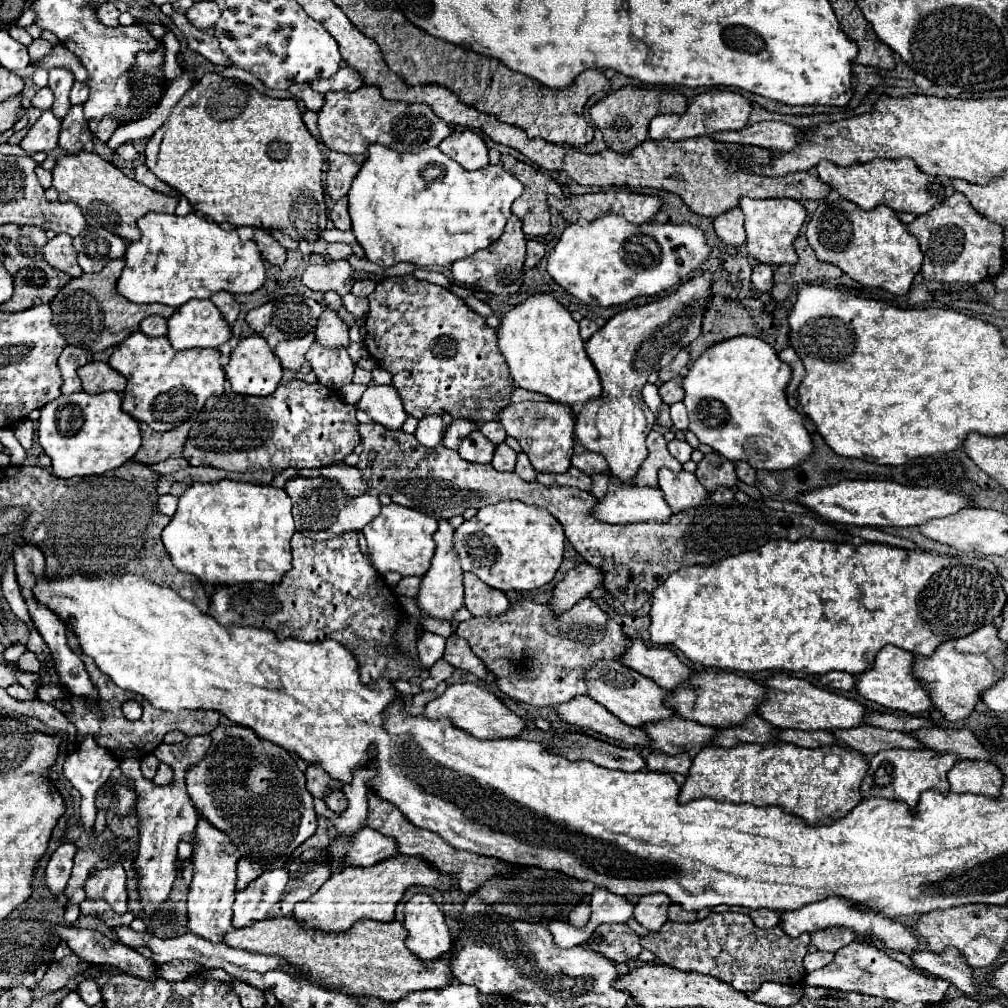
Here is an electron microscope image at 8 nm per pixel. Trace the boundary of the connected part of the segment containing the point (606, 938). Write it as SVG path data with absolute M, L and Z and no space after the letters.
M601 924L587 944L613 962L635 960L643 950L639 936L627 924Z

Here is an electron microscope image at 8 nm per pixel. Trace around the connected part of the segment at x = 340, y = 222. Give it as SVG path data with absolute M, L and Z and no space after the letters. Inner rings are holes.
M347 196L339 198L331 210L331 220L337 230L351 230L351 218L347 212Z

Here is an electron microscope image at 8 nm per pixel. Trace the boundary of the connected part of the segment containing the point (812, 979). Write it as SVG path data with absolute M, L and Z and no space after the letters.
M853 940L851 944L843 946L837 954L833 954L833 952L807 954L805 956L805 970L811 972L811 974L805 976L807 986L833 988L833 990L843 990L843 992L859 992L859 994L889 998L889 1000L895 1000L895 1002L901 1002L901 1004L915 1004L915 1002L937 1004L945 998L945 994L951 986L945 980L935 980L935 978L927 978L923 974L911 972L911 968L907 968L907 966L899 964L897 960L889 958L883 950L871 946L869 942L861 942L861 940Z

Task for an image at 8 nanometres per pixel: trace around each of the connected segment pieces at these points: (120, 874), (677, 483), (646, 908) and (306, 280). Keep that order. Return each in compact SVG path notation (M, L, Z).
M115 862L113 866L105 870L97 870L95 876L91 876L85 882L87 898L103 896L105 902L115 910L117 914L127 912L127 888L125 888L125 870L121 862Z
M669 468L659 470L659 488L665 492L665 500L673 512L697 508L705 502L707 492L695 478L695 474L681 470L671 472Z
M647 894L641 896L639 902L635 904L635 920L647 928L647 930L659 930L667 922L667 908L669 908L669 898L663 894Z
M333 260L327 264L311 264L305 268L301 282L317 292L337 292L345 296L353 286L353 268L347 260Z

